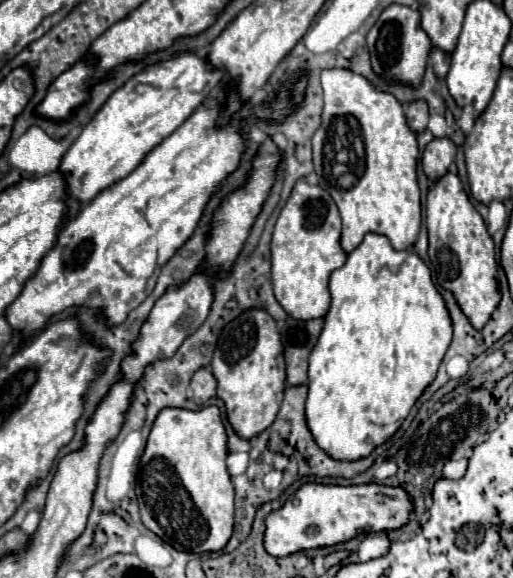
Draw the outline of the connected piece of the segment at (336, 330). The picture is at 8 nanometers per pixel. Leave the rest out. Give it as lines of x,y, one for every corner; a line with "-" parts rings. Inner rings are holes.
368,234
364,238
364,242
348,254
346,264
340,270
334,270
330,276
330,294
332,294
332,306
326,314
326,324
322,328
318,344
314,346
312,354
310,354
310,368
308,368
308,394
305,402
305,416
308,430
312,434
312,438
316,440
316,444
332,458
336,460
346,460
346,462
354,462
360,458
366,458
372,454
372,450
380,444
384,444
390,436
396,434
396,430
402,426
402,422
406,420
406,416
410,414
412,406
416,404
416,400
422,396
422,392
434,382
438,366
450,346
452,340
452,326
450,326
450,314
442,302
442,296
438,294
438,290
432,284
432,276
428,266
418,258
418,254
414,250
394,250
388,242
386,236
380,234

